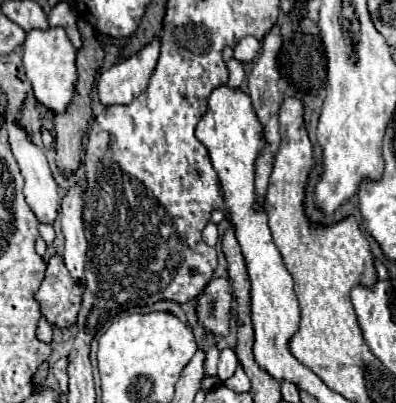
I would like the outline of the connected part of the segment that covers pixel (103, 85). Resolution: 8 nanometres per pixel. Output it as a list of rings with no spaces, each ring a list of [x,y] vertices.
[[[153,38],[143,50],[113,64],[97,80],[99,100],[105,106],[131,104],[135,96],[147,88],[147,82],[155,70],[159,58],[159,38]]]

